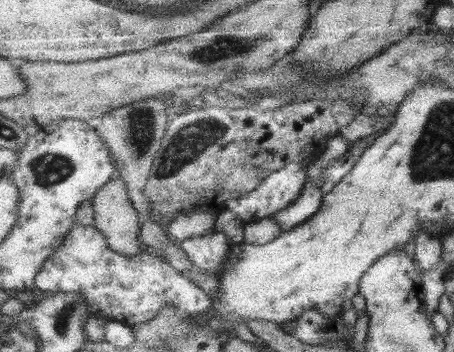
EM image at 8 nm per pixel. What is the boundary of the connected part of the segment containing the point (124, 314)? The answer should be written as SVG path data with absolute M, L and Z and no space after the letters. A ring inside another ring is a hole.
M75 223L66 235L63 245L42 265L35 280L36 287L40 290L79 294L88 303L93 315L131 327L137 323L149 323L165 306L175 306L184 315L204 315L214 309L210 295L193 279L177 271L163 255L151 249L145 249L133 256L121 255L110 248L108 239L95 225Z

